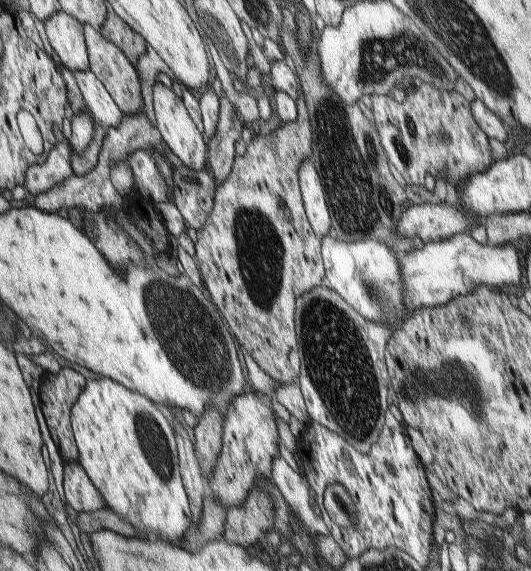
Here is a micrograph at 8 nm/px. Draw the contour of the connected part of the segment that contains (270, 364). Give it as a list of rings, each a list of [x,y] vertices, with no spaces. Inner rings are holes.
[[[300,78],[298,81],[298,117],[294,121],[282,123],[267,136],[255,136],[246,145],[246,152],[242,156],[236,155],[229,178],[216,186],[213,210],[206,226],[196,230],[197,241],[194,243],[195,259],[199,262],[203,282],[211,298],[233,325],[232,331],[238,336],[240,345],[267,375],[280,384],[297,383],[301,372],[301,364],[296,356],[298,342],[293,330],[295,298],[305,290],[319,286],[325,276],[321,262],[321,242],[309,224],[299,184],[299,166],[303,160],[311,160],[315,150],[315,135],[311,130]]]

